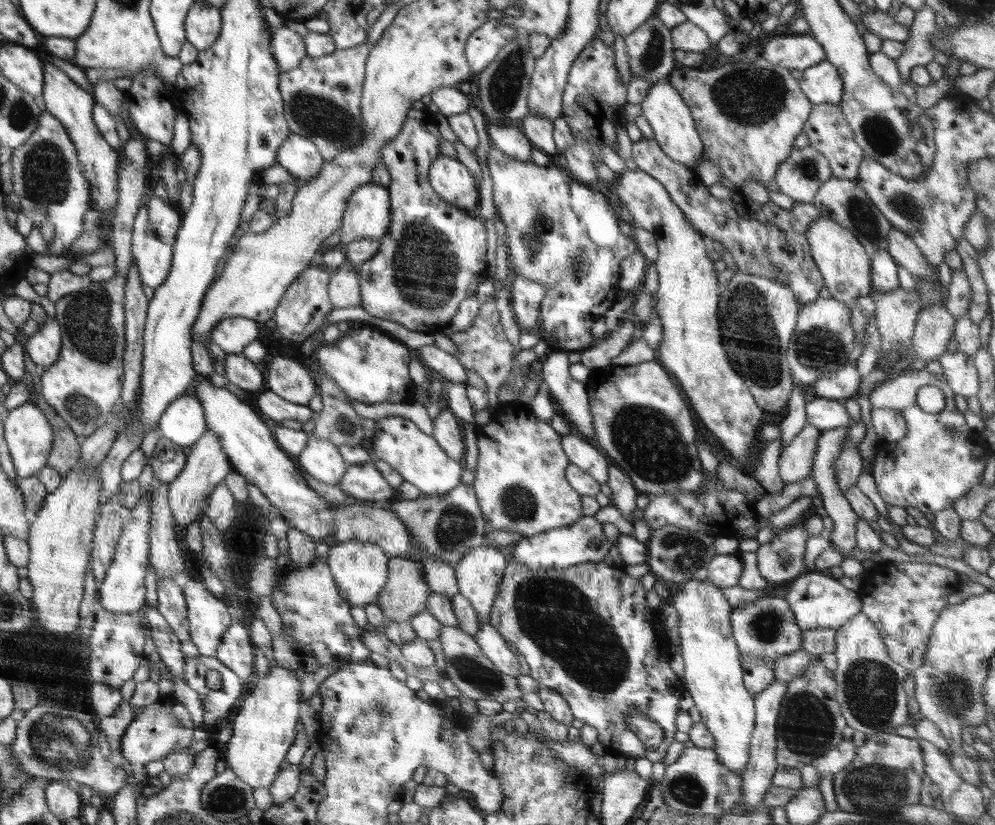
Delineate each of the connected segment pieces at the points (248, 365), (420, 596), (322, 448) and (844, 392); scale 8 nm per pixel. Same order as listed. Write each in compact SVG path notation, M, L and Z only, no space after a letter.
M242 353L227 354L225 372L229 382L239 386L245 392L266 389L262 372L256 367L255 362L248 360Z
M390 557L388 571L388 580L375 602L386 620L406 622L427 609L431 592L416 560Z
M309 435L304 450L295 460L306 473L333 485L342 480L348 467L335 444L314 435Z
M855 362L844 365L835 374L821 378L813 382L812 393L815 397L824 397L836 400L847 400L856 397L857 390L861 384L859 372L856 370Z

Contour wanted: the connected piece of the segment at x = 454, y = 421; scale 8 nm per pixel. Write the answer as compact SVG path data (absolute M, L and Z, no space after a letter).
M448 408L433 419L432 436L450 458L459 461L465 453L465 442L460 435L460 420Z

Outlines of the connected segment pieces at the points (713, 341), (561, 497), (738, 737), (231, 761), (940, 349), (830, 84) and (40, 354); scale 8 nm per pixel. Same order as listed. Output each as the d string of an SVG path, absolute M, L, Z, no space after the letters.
M627 169L623 174L616 175L612 185L620 201L626 204L630 215L634 219L633 227L645 228L656 239L659 250L654 261L659 276L659 284L656 292L655 311L662 323L662 341L657 349L657 355L665 369L670 370L684 390L684 394L690 398L690 402L706 428L716 436L728 454L732 454L738 462L748 462L750 444L756 442L756 431L765 424L762 409L756 404L750 394L744 379L732 370L728 362L724 348L722 348L721 334L718 324L718 309L721 302L723 288L718 285L717 272L714 270L713 260L706 253L706 245L703 236L695 226L682 214L682 210L670 200L668 191L664 185L651 174L643 170L632 171Z
M514 400L494 404L491 408L491 416L500 418L498 426L504 426L498 430L498 434L492 434L492 426L484 425L477 429L477 445L479 457L475 467L475 479L473 489L481 510L481 518L487 524L488 529L516 530L524 537L537 535L554 528L568 526L583 517L580 493L577 493L569 485L565 477L565 470L569 458L561 447L561 435L558 434L548 421L539 419L534 413L522 412L514 416Z
M690 580L677 585L678 589L676 596L672 598L672 606L678 613L678 651L685 664L684 682L686 691L692 695L695 706L700 712L701 722L714 737L715 747L713 751L719 761L730 772L742 775L749 761L750 737L755 727L755 702L752 696L748 694L746 684L743 683L742 654L738 650L738 645L733 637L732 622L730 621L733 610L724 598L722 590L708 580Z
M279 663L269 664L268 672L262 680L256 682L254 688L248 687L248 695L241 703L240 712L233 721L233 735L227 742L226 757L224 757L227 767L232 769L240 780L249 784L253 789L269 787L276 778L276 775L284 766L286 753L294 742L296 731L296 722L298 722L298 710L302 695L302 682L292 669L280 666Z
M936 303L919 311L910 347L916 359L935 360L948 352L948 341L955 336L955 319L946 304Z
M826 59L805 68L799 88L814 107L822 104L841 104L843 81L837 68Z
M47 317L39 332L26 340L28 361L44 370L50 368L62 353L62 338L60 322L56 317Z

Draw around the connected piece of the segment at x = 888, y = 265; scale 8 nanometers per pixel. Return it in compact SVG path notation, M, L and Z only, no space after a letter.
M881 250L871 261L871 292L891 292L900 286L897 277L898 263L892 255Z

